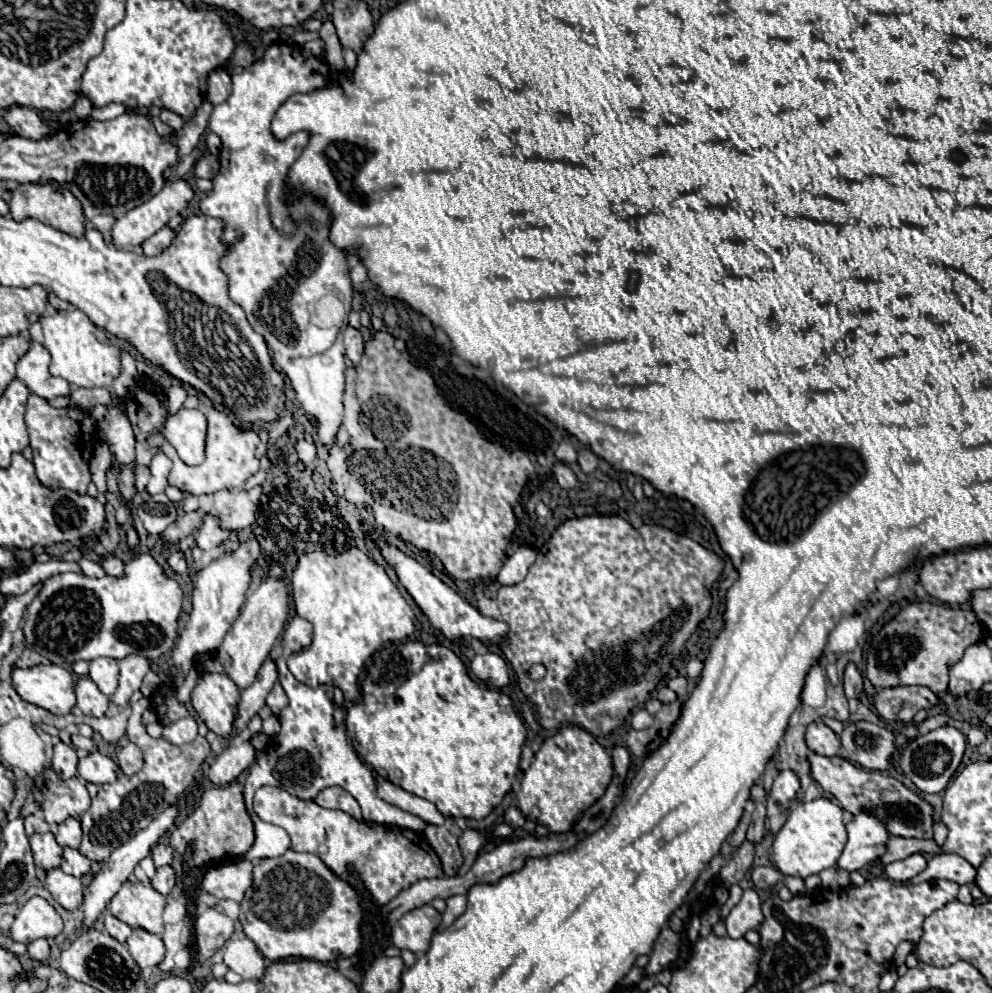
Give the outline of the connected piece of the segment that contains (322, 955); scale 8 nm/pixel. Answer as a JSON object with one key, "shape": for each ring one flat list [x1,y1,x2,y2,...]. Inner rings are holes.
{"shape":[[288,849,276,859,262,859,254,865,252,887,246,891,240,903,240,923,248,939,252,939,258,951,270,961,280,961,288,957,304,957,322,963,334,963,340,957,350,957,360,949,360,921,362,907,356,891,336,877,320,857,312,853,298,853]]}

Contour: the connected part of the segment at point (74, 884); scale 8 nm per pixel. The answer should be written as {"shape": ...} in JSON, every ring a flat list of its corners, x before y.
{"shape":[[60,869,46,871,46,889,52,893,54,901,68,911,76,911,82,903,82,883,78,877,72,877]]}

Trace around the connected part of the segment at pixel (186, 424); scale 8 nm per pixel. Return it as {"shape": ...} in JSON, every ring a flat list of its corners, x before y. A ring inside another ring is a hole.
{"shape":[[180,409,168,417,164,427,164,437,172,443,186,465,200,465,204,461,206,417,202,411]]}

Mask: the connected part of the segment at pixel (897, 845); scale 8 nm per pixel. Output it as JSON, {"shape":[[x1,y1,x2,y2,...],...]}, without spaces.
{"shape":[[892,837,888,841,886,849,888,849,886,855,880,859,882,865,888,865,898,859,906,859,914,853,942,853,942,849,938,847,938,843,934,839,932,841,912,841,906,837]]}

